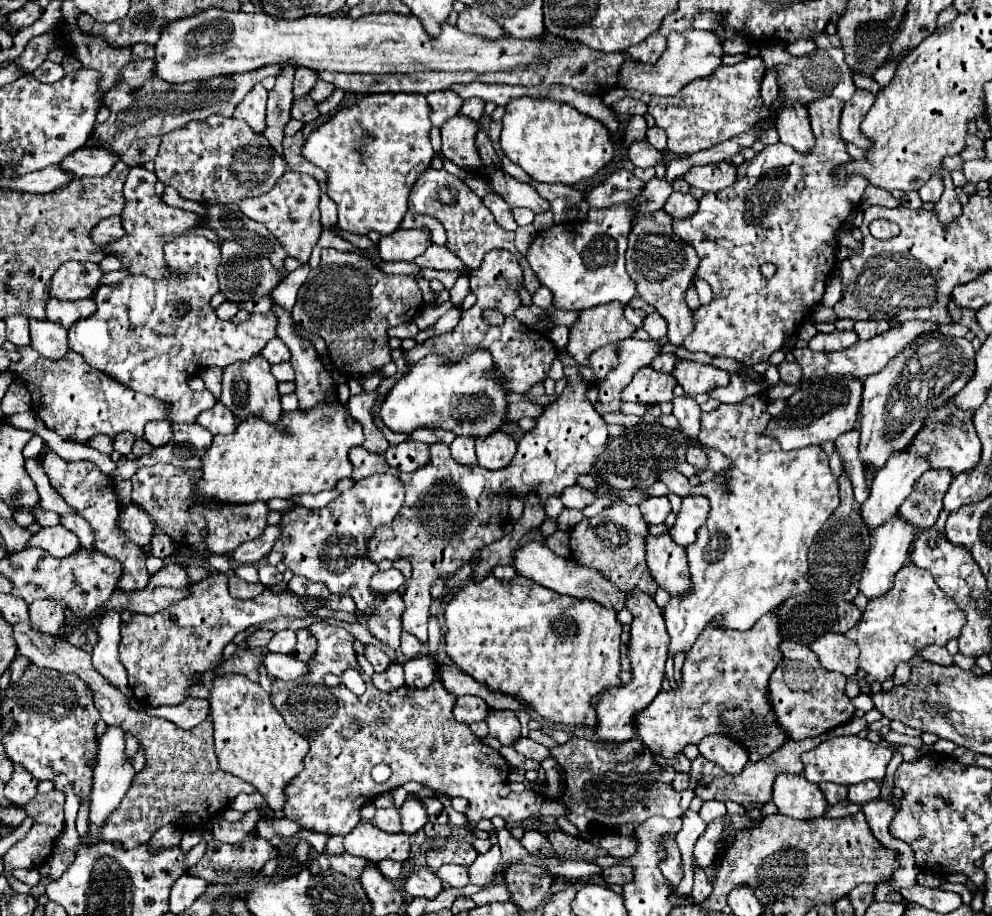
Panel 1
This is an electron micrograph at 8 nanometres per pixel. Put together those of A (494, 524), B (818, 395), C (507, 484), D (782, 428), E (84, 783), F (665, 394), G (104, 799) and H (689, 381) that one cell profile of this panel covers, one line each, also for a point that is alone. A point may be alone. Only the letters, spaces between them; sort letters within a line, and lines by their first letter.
A C
B D
E
F
G
H

